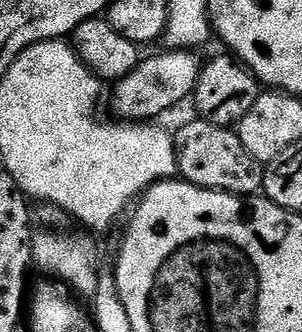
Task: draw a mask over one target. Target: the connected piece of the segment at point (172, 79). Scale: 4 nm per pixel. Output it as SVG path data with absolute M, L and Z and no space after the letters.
M163 49L161 51L162 54L154 54L151 58L143 57L141 61L139 61L138 66L132 72L128 74L128 76L124 76L124 80L120 80L119 82L113 83L112 90L114 90L114 110L119 119L124 122L144 122L149 123L151 120L158 120L161 114L166 114L169 112L173 106L178 106L182 101L189 99L191 95L194 93L194 89L196 88L196 84L198 83L198 77L200 76L200 72L202 71L202 67L204 65L203 59L198 59L199 56L195 51L192 50L168 50Z

